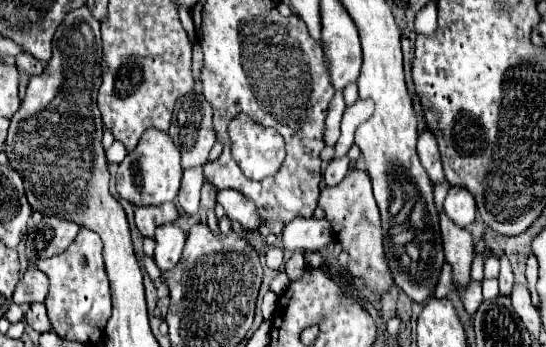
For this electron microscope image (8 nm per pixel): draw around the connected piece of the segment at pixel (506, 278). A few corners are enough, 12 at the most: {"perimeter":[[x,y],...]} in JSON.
{"perimeter":[[506,256],[500,262],[500,294],[510,296],[514,276]]}

